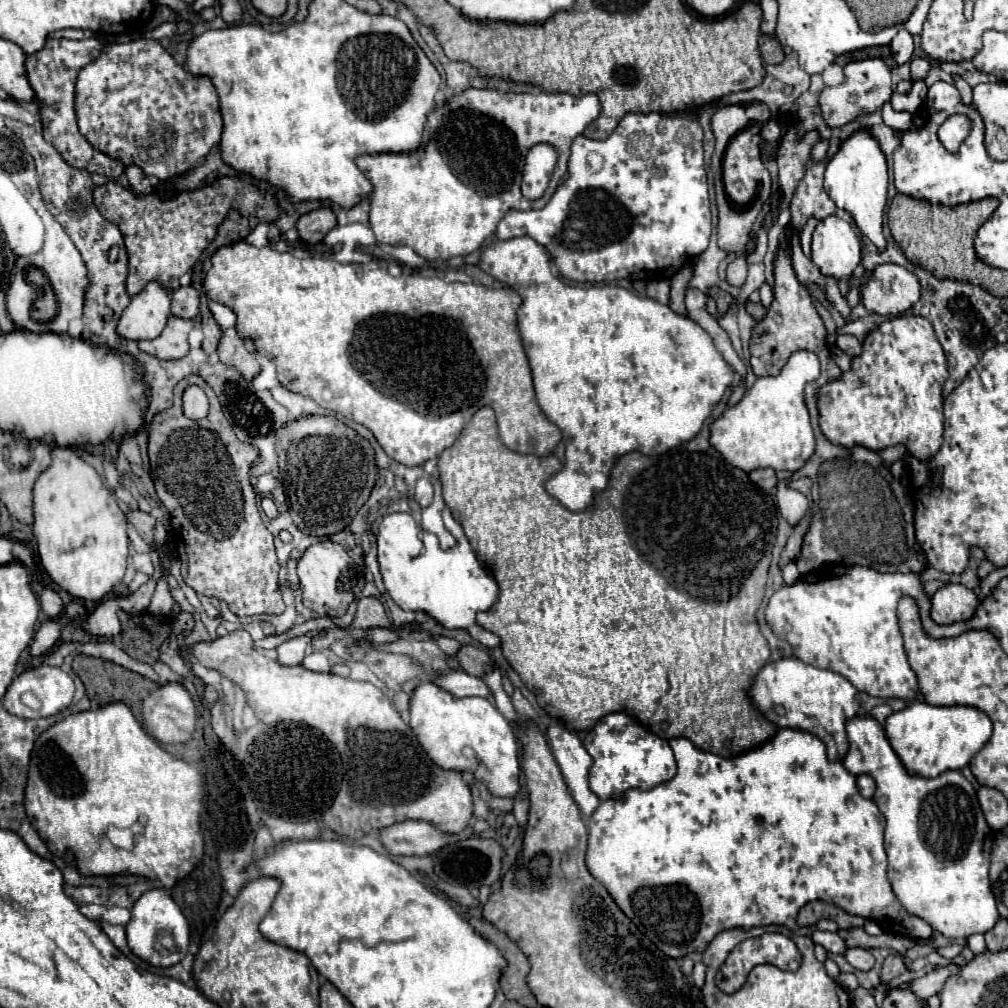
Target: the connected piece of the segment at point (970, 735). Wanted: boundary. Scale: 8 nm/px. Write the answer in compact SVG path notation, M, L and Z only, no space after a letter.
M916 701L906 709L892 713L884 723L884 731L888 743L908 773L920 777L938 777L948 769L964 769L970 763L970 759L990 739L992 721L984 711L976 707L934 707L930 703Z

